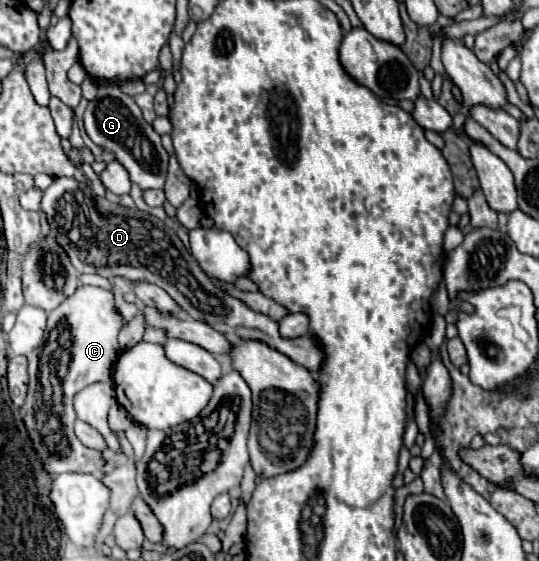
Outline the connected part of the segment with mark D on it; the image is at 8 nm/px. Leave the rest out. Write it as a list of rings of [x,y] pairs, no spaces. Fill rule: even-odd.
[[[56,178],[44,192],[40,210],[46,214],[54,238],[58,238],[58,244],[66,250],[78,272],[100,274],[108,280],[120,276],[126,282],[154,282],[164,288],[194,320],[206,322],[214,330],[246,342],[266,342],[268,346],[274,346],[274,350],[282,350],[282,354],[286,354],[292,362],[298,362],[298,366],[306,366],[306,370],[318,374],[318,366],[322,366],[322,350],[318,350],[320,342],[314,334],[294,338],[294,342],[290,342],[290,338],[282,338],[278,334],[276,320],[248,308],[240,298],[234,298],[218,288],[198,262],[194,262],[194,256],[184,248],[176,232],[156,216],[110,202],[104,196],[94,194],[88,184],[72,178]]]

